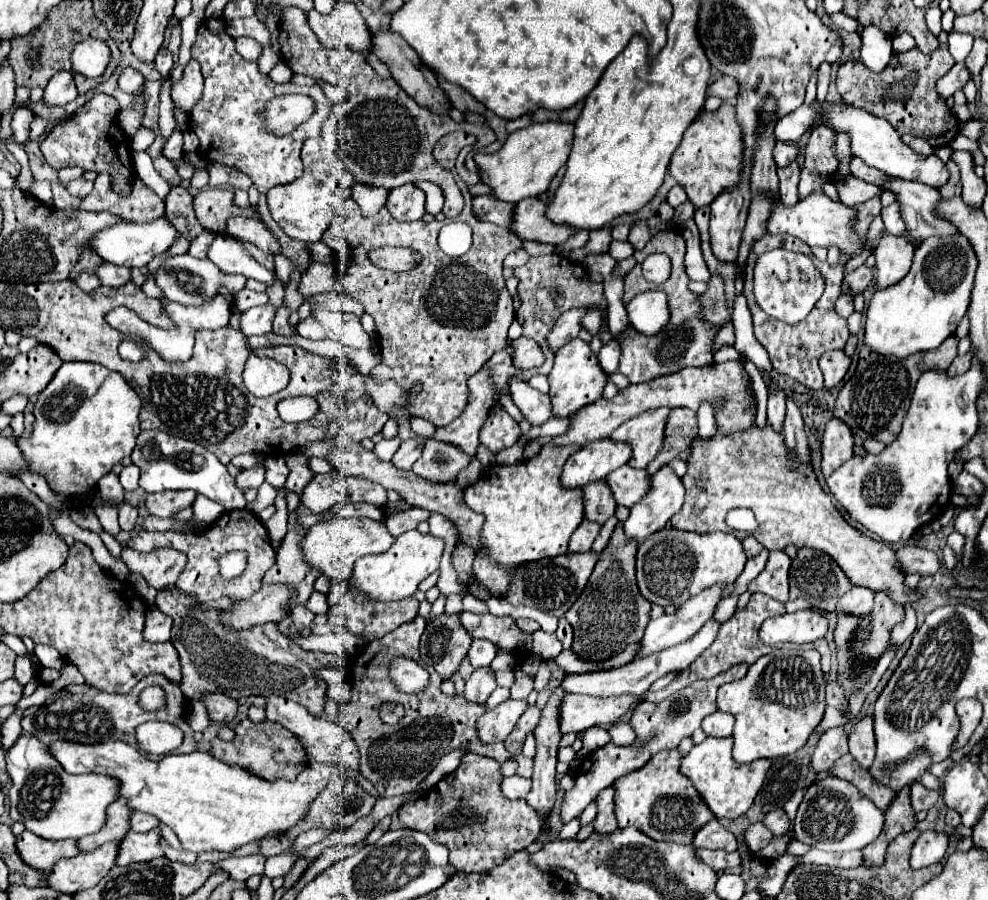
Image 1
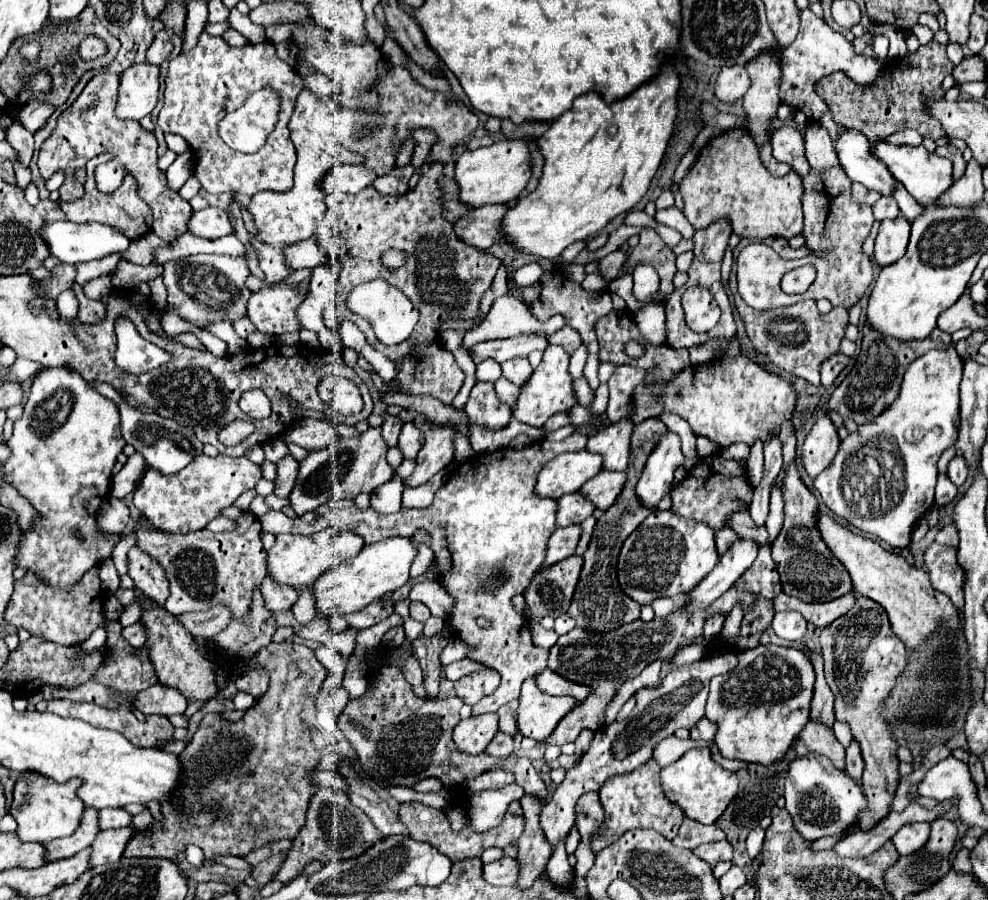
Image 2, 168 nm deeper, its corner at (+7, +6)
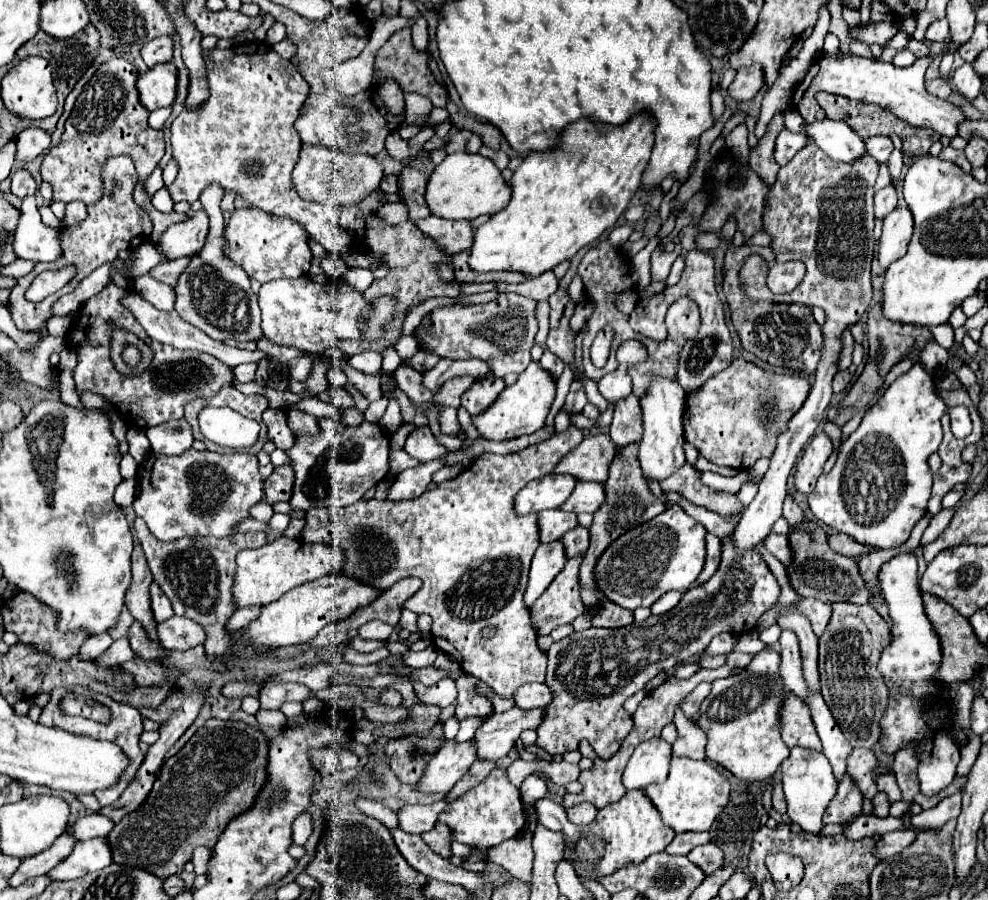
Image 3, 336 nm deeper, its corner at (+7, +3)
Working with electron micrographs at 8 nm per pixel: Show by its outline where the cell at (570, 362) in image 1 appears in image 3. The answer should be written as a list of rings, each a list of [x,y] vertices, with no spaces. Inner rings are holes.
[[[532,361],[524,373],[520,373],[518,381],[510,387],[506,387],[500,397],[480,415],[472,417],[472,423],[482,439],[492,439],[492,441],[504,441],[504,439],[516,439],[522,435],[530,435],[538,431],[554,403],[556,397],[556,383],[554,379],[540,367],[540,363]]]

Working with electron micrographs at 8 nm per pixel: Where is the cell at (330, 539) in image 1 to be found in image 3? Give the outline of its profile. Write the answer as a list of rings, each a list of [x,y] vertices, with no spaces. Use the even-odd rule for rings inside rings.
[[[278,537],[272,543],[266,543],[260,549],[244,549],[236,557],[236,577],[232,585],[234,607],[242,609],[248,605],[268,605],[280,599],[290,589],[304,585],[308,581],[316,581],[332,571],[340,571],[344,565],[344,555],[340,549],[332,549],[320,543],[306,543],[302,539]]]

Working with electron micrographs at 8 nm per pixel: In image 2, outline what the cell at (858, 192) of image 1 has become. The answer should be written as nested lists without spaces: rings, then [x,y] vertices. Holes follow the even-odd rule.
[[[810,122],[806,128],[806,156],[808,156],[808,164],[814,170],[828,170],[834,166],[840,166],[840,162],[836,160],[836,150],[834,144],[830,140],[830,134],[826,128],[822,128],[818,122]]]

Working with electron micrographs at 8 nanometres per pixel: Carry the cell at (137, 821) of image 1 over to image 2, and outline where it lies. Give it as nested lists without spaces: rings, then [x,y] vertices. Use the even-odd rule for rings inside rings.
[[[104,808],[100,810],[100,830],[124,828],[132,824],[132,814],[122,808]]]

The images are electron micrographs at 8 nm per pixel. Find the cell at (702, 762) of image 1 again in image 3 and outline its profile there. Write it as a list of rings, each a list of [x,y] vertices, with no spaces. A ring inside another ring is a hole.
[[[672,757],[670,773],[664,783],[648,785],[644,789],[646,797],[660,811],[660,817],[666,827],[674,833],[684,831],[708,831],[718,813],[726,807],[730,795],[730,783],[720,775],[708,761],[694,761],[686,757]]]

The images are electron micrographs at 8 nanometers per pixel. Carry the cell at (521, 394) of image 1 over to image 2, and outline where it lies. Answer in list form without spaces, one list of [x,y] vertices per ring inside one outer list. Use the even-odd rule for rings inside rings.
[[[514,358],[508,362],[502,362],[502,372],[504,372],[504,378],[508,378],[512,384],[520,388],[524,386],[524,382],[528,382],[532,368],[528,364],[528,358]]]

